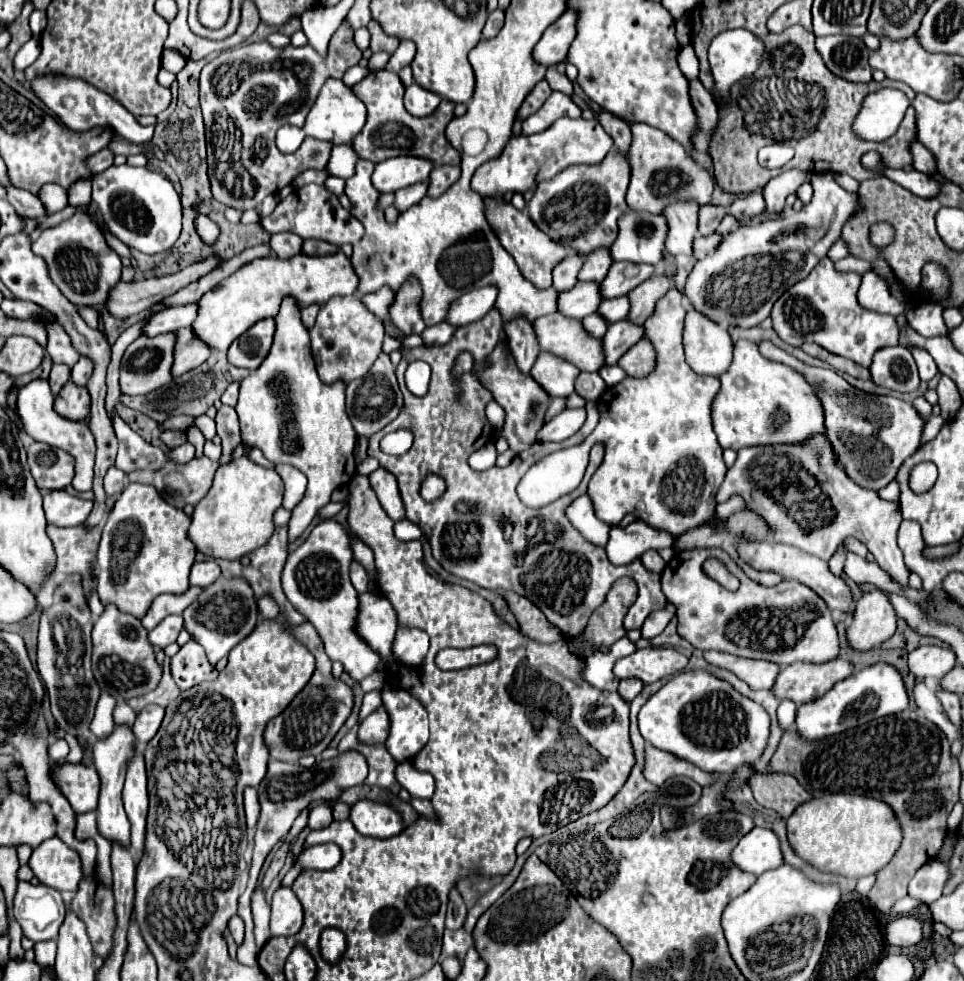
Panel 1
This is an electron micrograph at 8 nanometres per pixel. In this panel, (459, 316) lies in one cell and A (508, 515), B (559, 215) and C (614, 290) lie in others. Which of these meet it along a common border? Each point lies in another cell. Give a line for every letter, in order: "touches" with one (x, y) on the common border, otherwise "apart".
A: touches (476, 320)
B: apart
C: apart

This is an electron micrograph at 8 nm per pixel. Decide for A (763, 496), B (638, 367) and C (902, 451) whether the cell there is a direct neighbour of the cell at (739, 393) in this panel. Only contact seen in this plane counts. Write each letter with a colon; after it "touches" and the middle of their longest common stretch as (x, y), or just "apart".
A: touches (781, 443)
B: apart
C: touches (802, 377)

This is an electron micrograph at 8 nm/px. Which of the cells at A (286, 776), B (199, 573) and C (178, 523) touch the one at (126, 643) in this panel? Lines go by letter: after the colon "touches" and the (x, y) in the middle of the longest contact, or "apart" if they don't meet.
A: apart
B: apart
C: touches (123, 612)

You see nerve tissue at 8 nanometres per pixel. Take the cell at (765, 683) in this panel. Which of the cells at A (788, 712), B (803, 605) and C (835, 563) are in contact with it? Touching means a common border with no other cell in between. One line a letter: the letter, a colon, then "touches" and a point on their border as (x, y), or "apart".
A: apart
B: touches (743, 657)
C: apart

